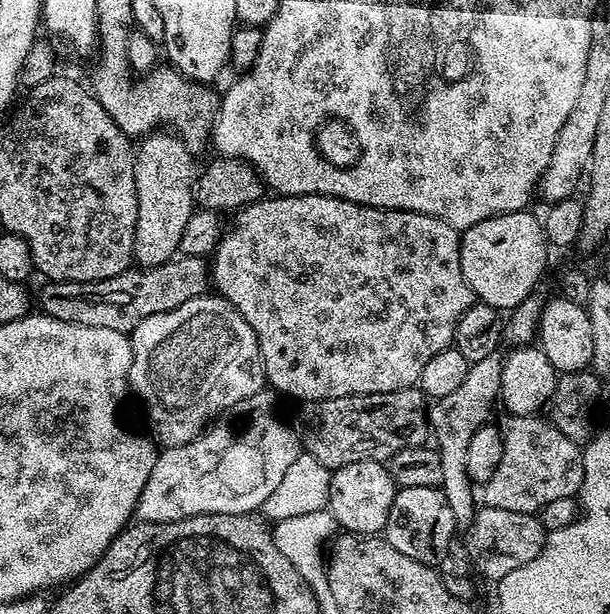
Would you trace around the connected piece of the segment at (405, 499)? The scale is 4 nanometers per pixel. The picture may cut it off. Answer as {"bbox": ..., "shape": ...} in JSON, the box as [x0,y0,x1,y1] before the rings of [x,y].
{"bbox":[382,487,458,567],"shape":[[[399,487],[394,496],[394,504],[390,504],[390,516],[382,531],[384,541],[398,548],[402,556],[410,556],[410,560],[418,560],[422,564],[435,567],[448,554],[452,546],[452,537],[458,533],[456,517],[450,512],[450,504],[446,504],[446,496],[440,488],[406,488]]]}

